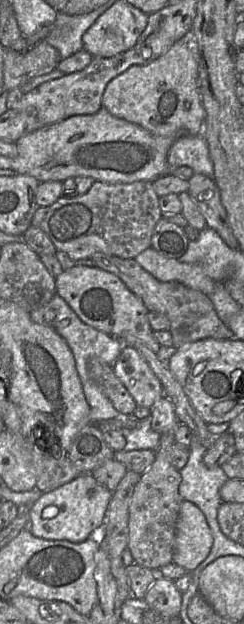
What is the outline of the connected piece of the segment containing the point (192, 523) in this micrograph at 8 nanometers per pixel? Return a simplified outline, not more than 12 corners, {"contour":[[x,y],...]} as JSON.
{"contour":[[183,500],[173,562],[191,572],[212,544],[204,513]]}

